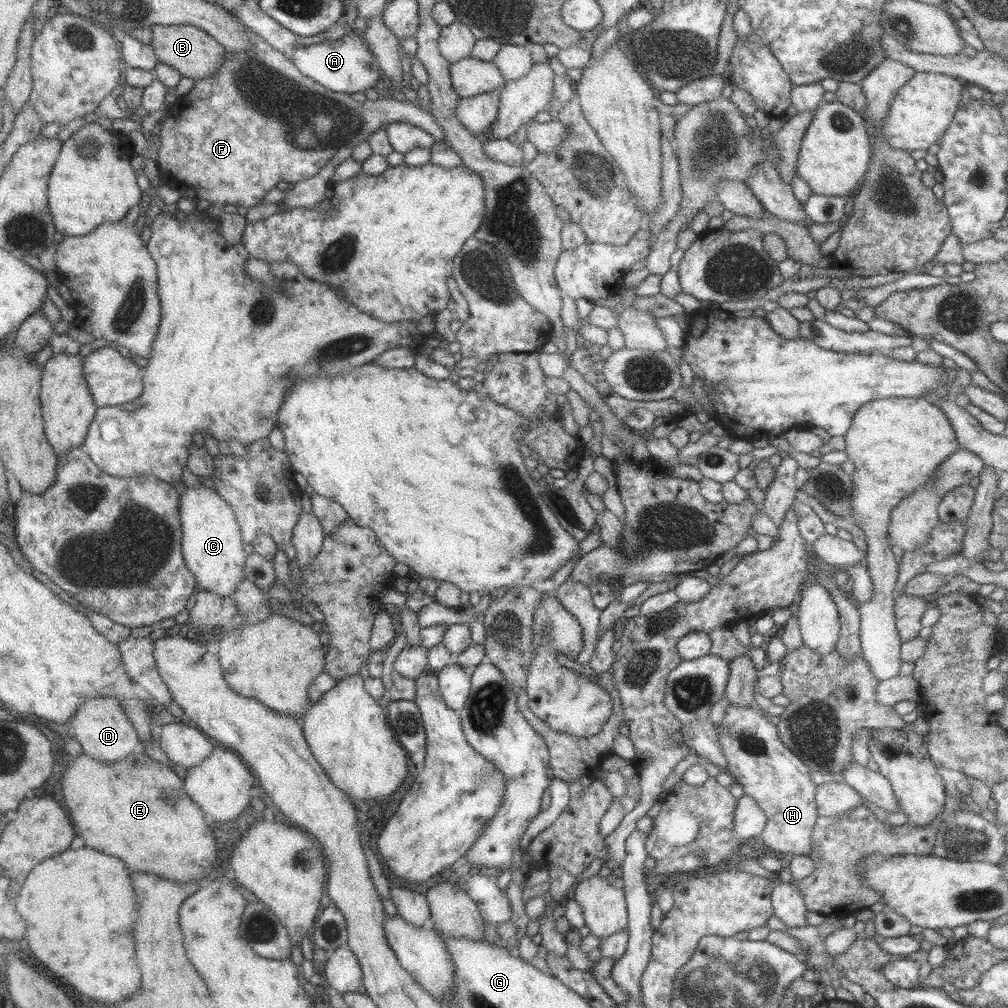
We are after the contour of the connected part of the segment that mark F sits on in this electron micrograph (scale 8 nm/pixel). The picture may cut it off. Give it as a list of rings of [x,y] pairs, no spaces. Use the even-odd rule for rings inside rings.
[[[248,30],[246,33],[250,35],[250,50],[236,54],[225,52],[218,71],[196,81],[194,88],[179,97],[155,129],[158,135],[158,159],[155,162],[158,162],[162,185],[178,190],[182,198],[249,209],[263,200],[272,188],[276,188],[278,182],[292,184],[318,174],[336,152],[368,141],[369,136],[385,123],[414,125],[430,133],[436,145],[446,146],[442,128],[434,116],[418,104],[388,97],[361,103],[350,95],[326,90],[300,74],[284,53],[274,50],[260,36]]]

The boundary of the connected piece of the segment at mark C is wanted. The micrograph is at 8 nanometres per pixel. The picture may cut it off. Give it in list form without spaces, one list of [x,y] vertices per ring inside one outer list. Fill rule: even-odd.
[[[203,485],[186,488],[179,494],[180,526],[182,526],[182,556],[185,566],[194,575],[199,590],[232,595],[244,573],[247,554],[241,530],[232,507],[216,492]]]

